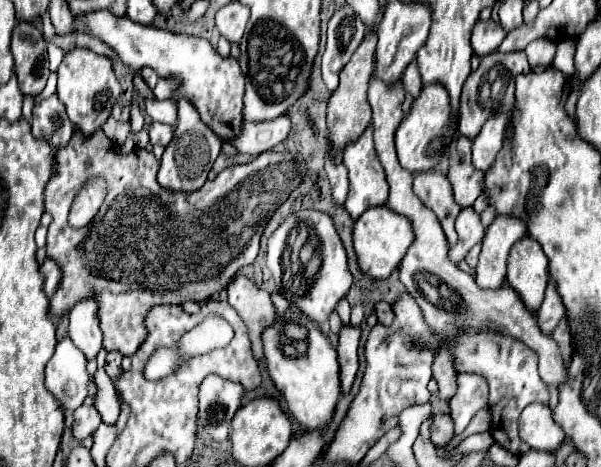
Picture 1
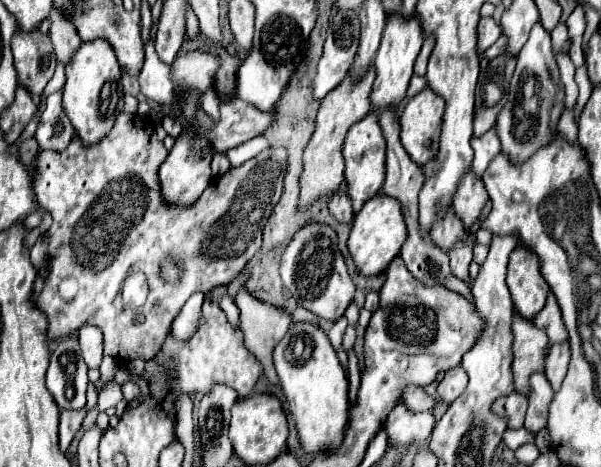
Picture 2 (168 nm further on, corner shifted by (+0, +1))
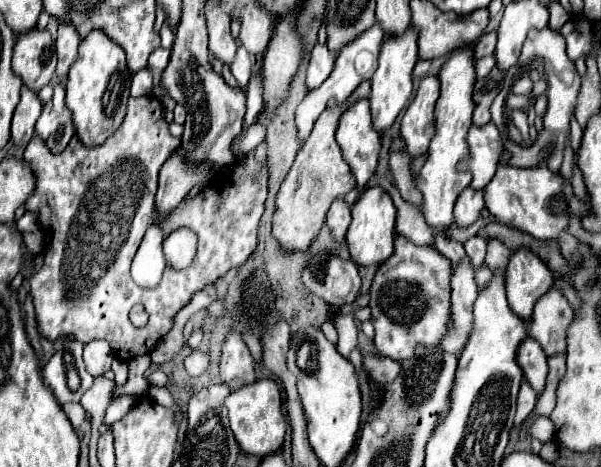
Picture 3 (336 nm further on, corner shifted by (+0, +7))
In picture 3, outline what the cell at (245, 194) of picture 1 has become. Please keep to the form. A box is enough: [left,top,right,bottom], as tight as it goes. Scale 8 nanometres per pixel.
[24,95,268,361]

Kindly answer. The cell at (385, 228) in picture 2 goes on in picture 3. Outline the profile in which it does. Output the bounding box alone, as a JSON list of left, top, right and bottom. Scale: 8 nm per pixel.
[346,187,396,265]

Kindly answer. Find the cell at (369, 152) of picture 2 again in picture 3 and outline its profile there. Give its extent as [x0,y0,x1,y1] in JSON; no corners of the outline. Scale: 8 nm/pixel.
[336,99,380,189]

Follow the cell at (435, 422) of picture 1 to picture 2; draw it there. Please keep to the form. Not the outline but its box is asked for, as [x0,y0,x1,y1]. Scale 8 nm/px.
[402,387,436,413]

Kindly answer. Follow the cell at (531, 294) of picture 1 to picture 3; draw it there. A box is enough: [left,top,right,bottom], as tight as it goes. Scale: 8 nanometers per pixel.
[504,247,554,321]

